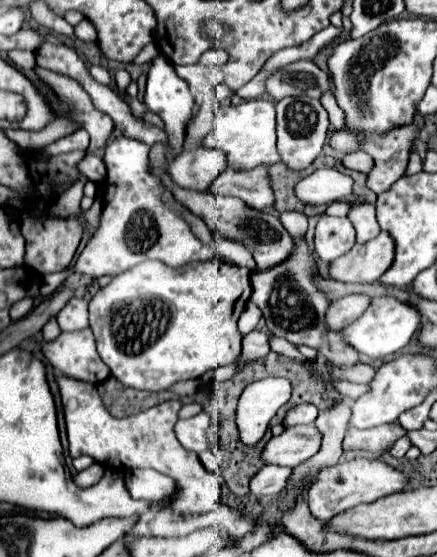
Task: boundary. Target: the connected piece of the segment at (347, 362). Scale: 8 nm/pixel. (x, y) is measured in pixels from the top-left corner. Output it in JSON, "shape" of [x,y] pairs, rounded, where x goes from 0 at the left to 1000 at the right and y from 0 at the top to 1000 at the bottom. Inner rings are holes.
{"shape":[[[684,431],[657,474],[643,474],[643,481],[620,481],[616,488],[602,485],[579,492],[574,539],[597,553],[611,589],[625,603],[643,603],[675,621],[698,618],[730,625],[757,657],[780,664],[803,661],[822,654],[822,636],[808,632],[808,625],[789,625],[789,618],[771,610],[771,596],[744,596],[744,553],[753,549],[753,539],[744,539],[744,531],[735,531],[735,524],[725,524],[716,510],[707,510],[707,481],[725,488],[698,431]]]}

